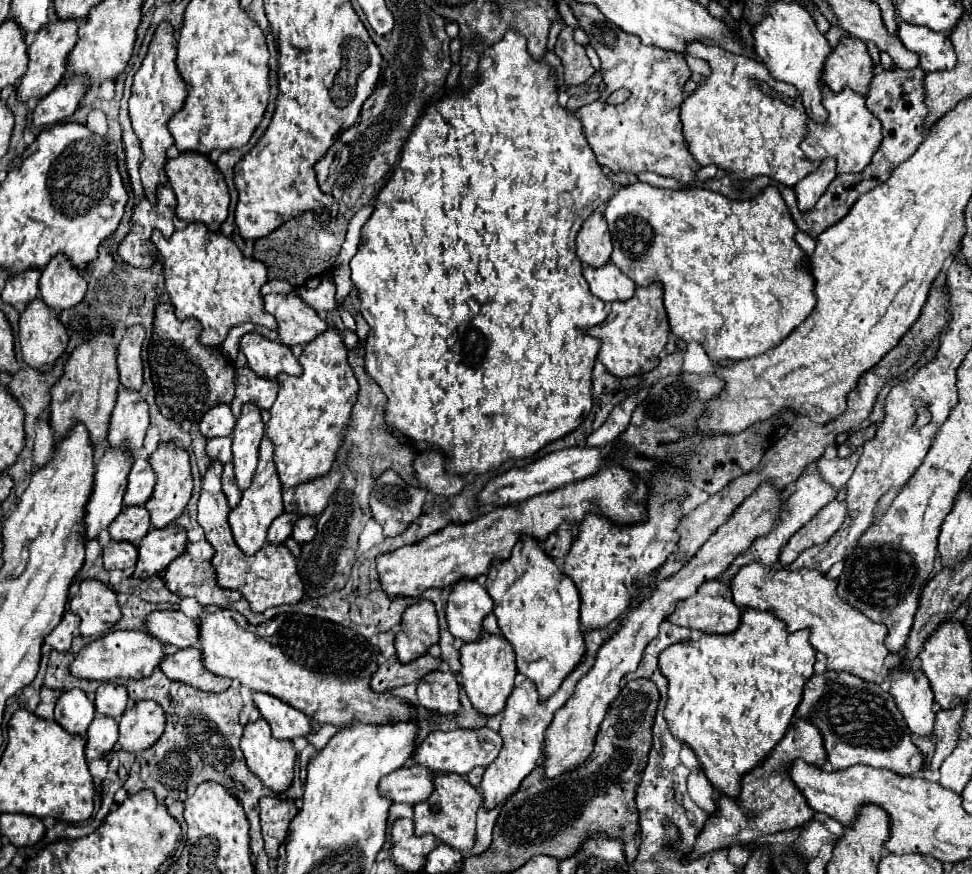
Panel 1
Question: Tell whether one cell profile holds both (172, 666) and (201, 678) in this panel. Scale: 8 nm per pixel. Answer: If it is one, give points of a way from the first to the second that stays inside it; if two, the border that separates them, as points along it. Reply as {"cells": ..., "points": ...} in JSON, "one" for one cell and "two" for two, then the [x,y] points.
{"cells":"one","points":[[200,679]]}

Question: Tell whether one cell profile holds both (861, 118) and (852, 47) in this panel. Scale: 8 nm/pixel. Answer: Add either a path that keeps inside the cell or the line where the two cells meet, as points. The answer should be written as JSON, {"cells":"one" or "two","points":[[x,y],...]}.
{"cells":"two","points":[[823,85],[826,85],[835,93],[840,93],[844,88],[849,88],[851,91],[865,97]]}

